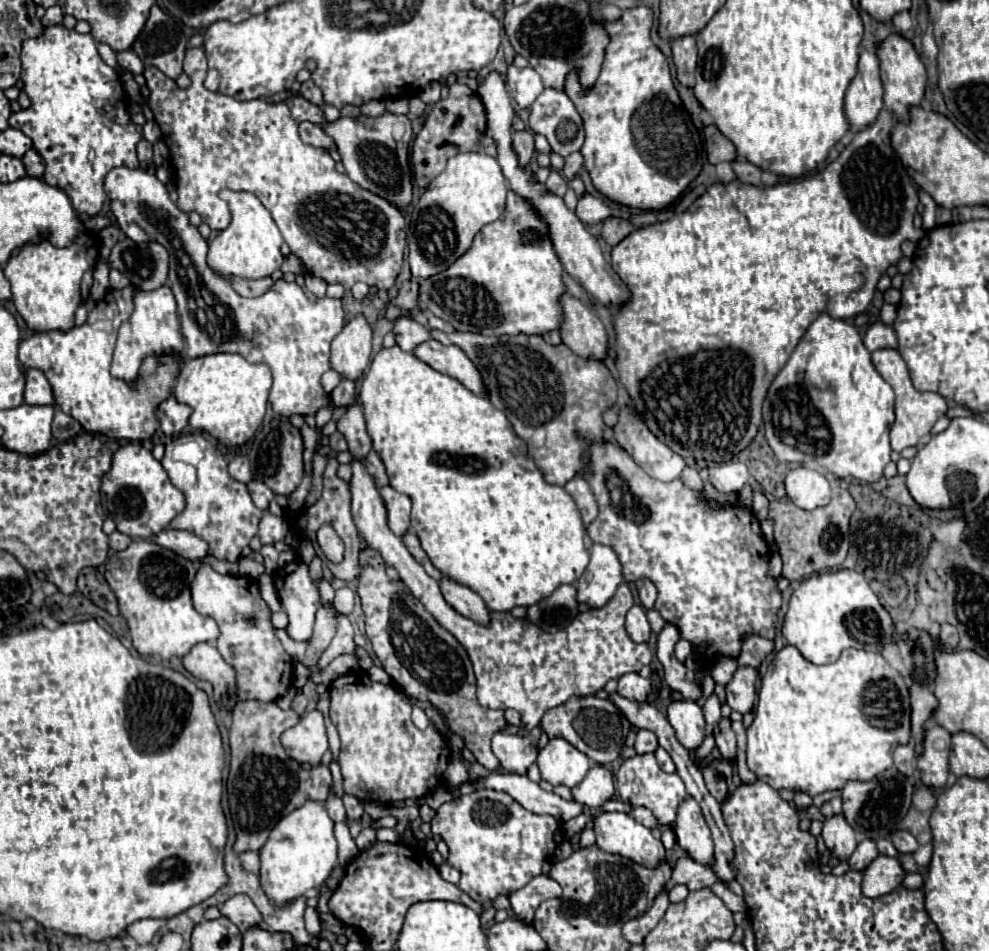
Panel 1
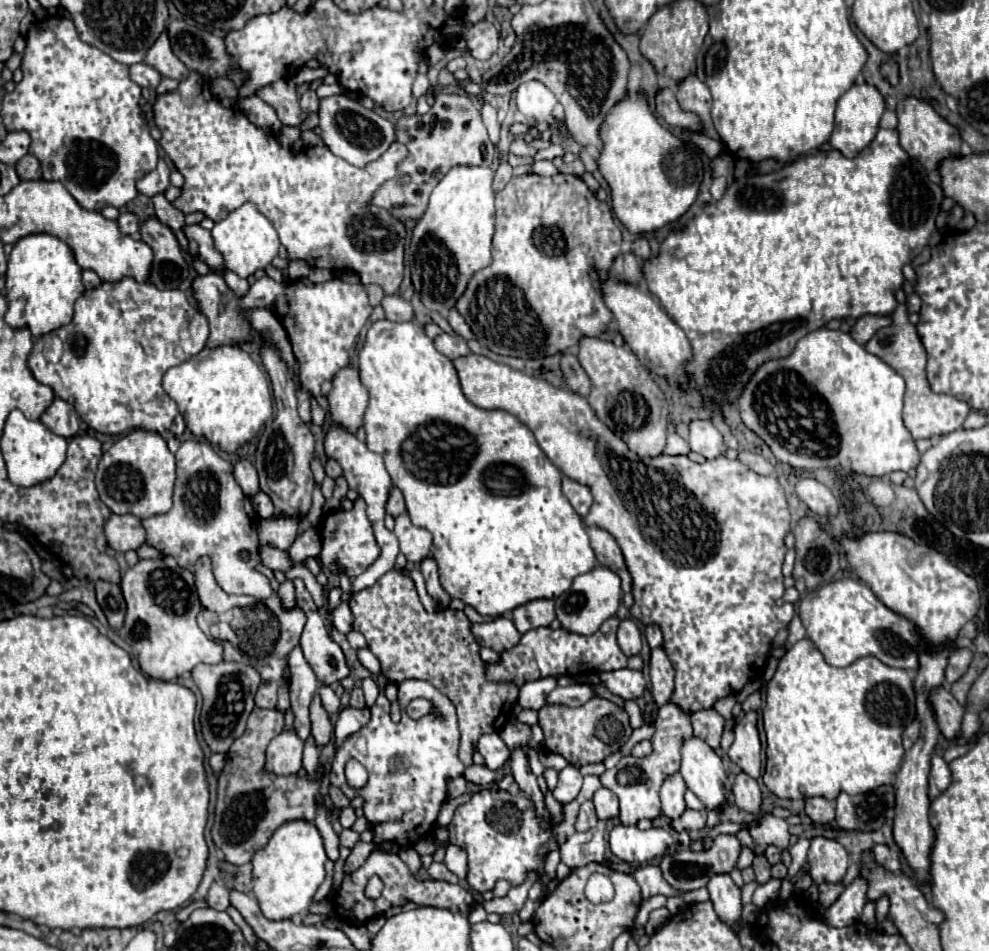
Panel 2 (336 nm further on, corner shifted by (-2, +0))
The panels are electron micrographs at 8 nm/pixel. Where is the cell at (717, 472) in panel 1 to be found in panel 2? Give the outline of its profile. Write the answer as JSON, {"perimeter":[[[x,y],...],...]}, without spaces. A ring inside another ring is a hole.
{"perimeter":[[[692,420],[692,422],[688,424],[688,428],[690,428],[690,438],[688,438],[690,450],[702,454],[702,456],[708,458],[708,460],[724,454],[724,450],[726,450],[724,438],[722,438],[722,434],[712,426],[710,420]]]}

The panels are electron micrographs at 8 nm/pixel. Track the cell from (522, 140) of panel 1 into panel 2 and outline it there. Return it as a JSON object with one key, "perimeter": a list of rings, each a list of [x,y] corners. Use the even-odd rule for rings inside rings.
{"perimeter":[[[502,162],[494,174],[494,182],[492,182],[492,188],[494,192],[500,192],[512,178],[512,166],[508,162]]]}

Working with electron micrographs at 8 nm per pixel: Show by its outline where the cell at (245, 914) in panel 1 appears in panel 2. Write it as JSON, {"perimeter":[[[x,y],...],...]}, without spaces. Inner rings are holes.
{"perimeter":[[[222,880],[218,882],[212,882],[210,890],[208,890],[208,898],[206,898],[208,906],[214,908],[214,910],[226,910],[230,906],[230,900],[228,900],[228,888],[222,884]]]}

